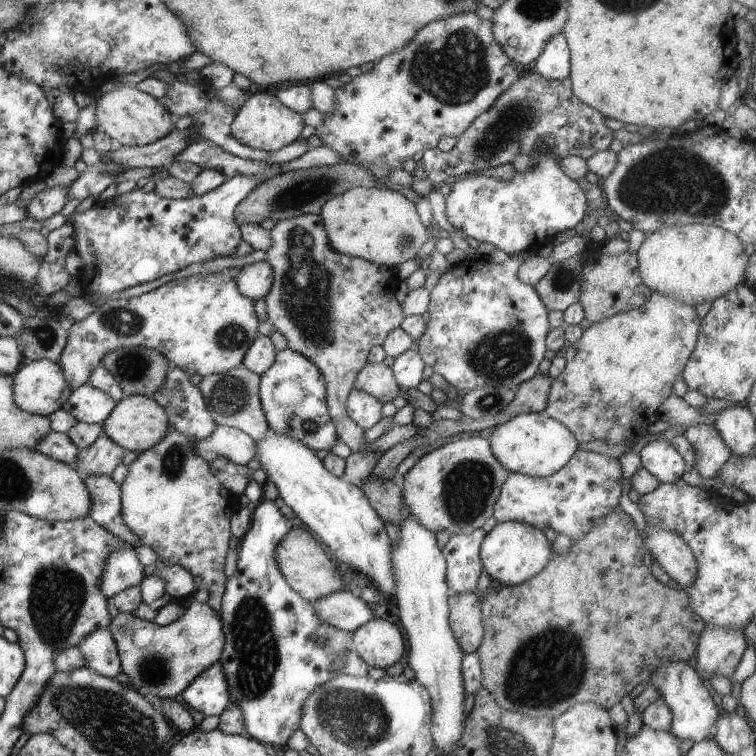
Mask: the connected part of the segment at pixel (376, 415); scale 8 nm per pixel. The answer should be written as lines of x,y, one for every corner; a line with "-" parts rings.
358,388
350,392
346,408
348,417
362,430
370,429
383,418
383,403

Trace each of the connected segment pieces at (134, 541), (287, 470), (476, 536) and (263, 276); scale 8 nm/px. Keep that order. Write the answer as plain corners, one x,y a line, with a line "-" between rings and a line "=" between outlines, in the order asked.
88,475
84,480
91,498
90,518
115,537
137,547
139,536
127,527
121,515
121,486
109,475
=
272,428
266,430
266,434
254,442
256,455
254,459
260,462
260,466
267,473
267,481
271,481
278,488
279,497
294,512
320,541
330,548
329,553
338,562
348,565
359,573
363,573
374,584
379,592
394,599
396,584
394,584
394,572
390,564
390,552
392,542
388,537
383,519
372,508
363,490
342,480
341,477
333,476
324,462
318,458
317,451
310,446
286,436
286,432
274,431
=
481,528
466,534
452,534
448,542
442,546
441,550
447,566
446,582
452,595
468,594
476,590
483,567
480,550
486,534
=
254,262
239,268
237,277
238,291
250,300
265,300
274,282
272,268
265,262

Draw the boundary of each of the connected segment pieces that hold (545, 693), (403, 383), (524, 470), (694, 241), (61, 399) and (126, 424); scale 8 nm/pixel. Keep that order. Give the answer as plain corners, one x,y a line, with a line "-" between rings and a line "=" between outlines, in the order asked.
619,507
608,512
604,518
598,519
594,528
586,536
572,542
572,546
566,554
553,553
546,567
542,568
542,571
533,578
515,586
510,586
510,584
494,585
489,590
489,594
481,603
484,615
482,626
485,629
485,634
477,654
480,658
482,672
481,687
486,692
490,692
490,696
498,702
498,706
509,712
518,712
518,714
532,718
547,717
551,721
570,710
572,706
582,704
582,702
594,702
594,704
609,710
622,702
624,696
630,694
636,686
648,685
652,680
652,674
662,664
689,662
691,658
696,656
698,644
705,628
704,620
701,620
700,616
691,608
688,594
684,589
674,590
654,578
651,569
644,565
644,551
642,537
634,520
=
414,347
396,357
391,370
394,372
396,383
402,390
412,390
423,382
424,366
425,363
=
524,413
487,433
492,453
507,472
530,477
552,476
579,450
574,434
558,420
543,413
=
667,224
652,233
638,249
638,270
650,291
664,292
686,303
713,302
745,281
745,246
732,234
712,225
=
38,359
24,362
13,374
13,397
15,403
26,412
33,415
48,417
55,410
62,409
70,396
72,388
66,380
60,363
48,359
=
130,395
117,401
112,412
104,419
103,434
127,451
141,453
153,447
170,430
168,414
152,397

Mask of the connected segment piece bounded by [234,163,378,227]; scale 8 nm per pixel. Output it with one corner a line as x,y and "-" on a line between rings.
334,164
334,166
320,166
308,170
294,170
280,173
273,178
261,182
245,200
242,200
234,211
234,220
240,224
258,224
270,218
278,220
301,216
302,214
320,215
322,208
338,194
353,187
378,187
374,176
360,164

